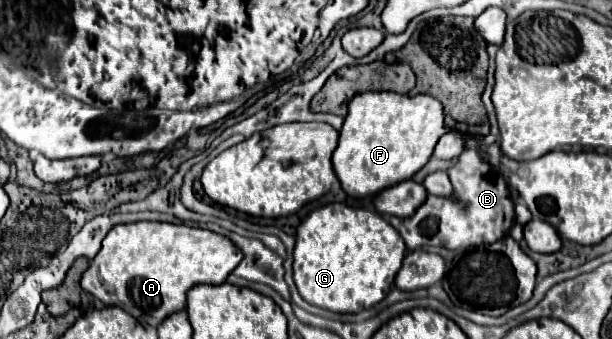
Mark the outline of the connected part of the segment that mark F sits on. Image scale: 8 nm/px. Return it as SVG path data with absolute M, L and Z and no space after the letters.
M396 92L356 94L348 104L348 116L340 130L338 148L334 150L334 156L332 156L334 174L340 180L342 190L350 198L376 196L378 192L382 192L402 180L412 178L428 162L438 138L444 132L446 132L446 126L444 126L442 104L428 94L418 94L418 96L404 96L404 94L396 94Z

